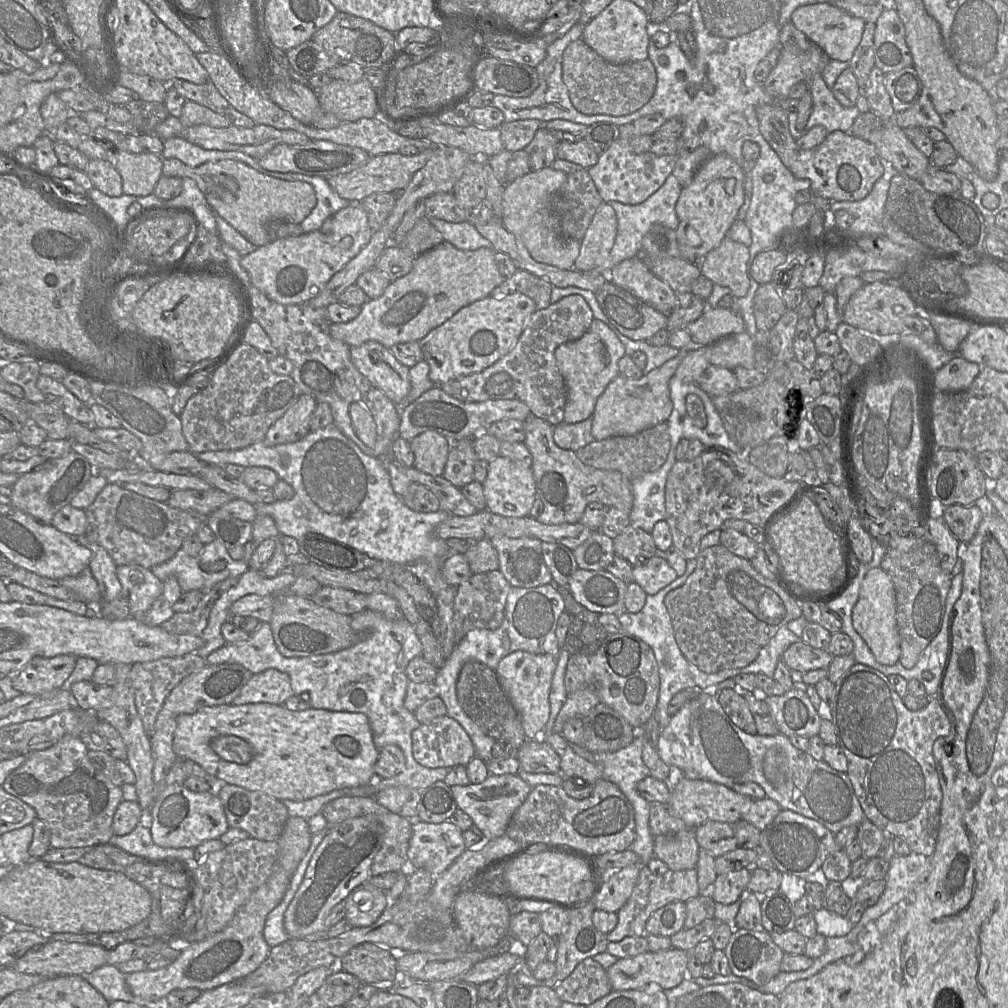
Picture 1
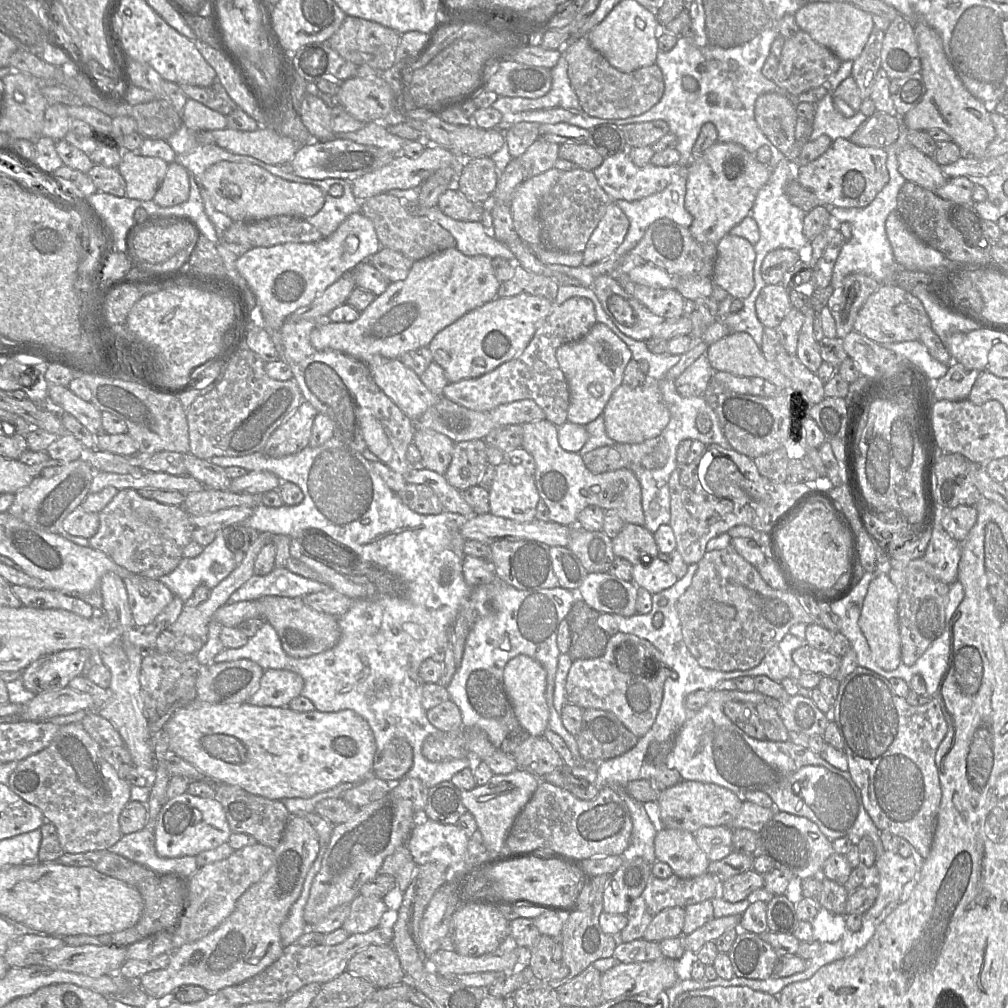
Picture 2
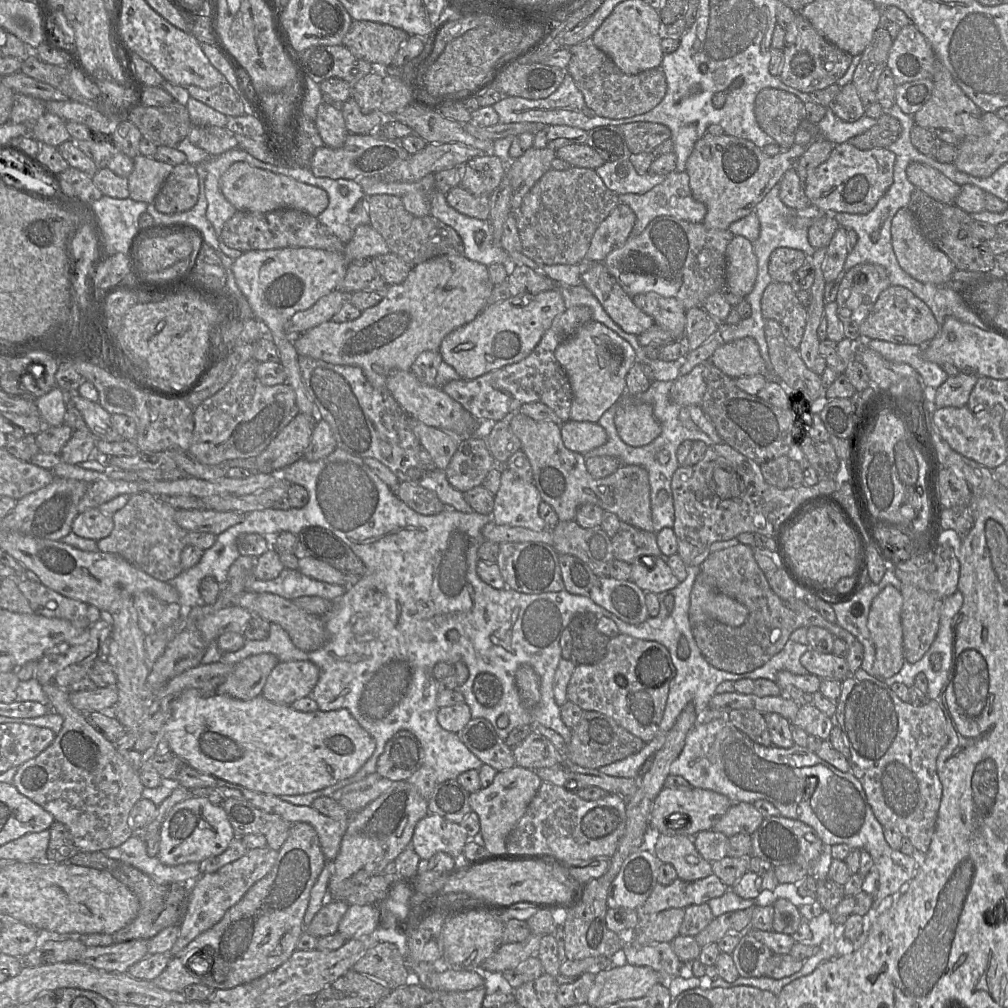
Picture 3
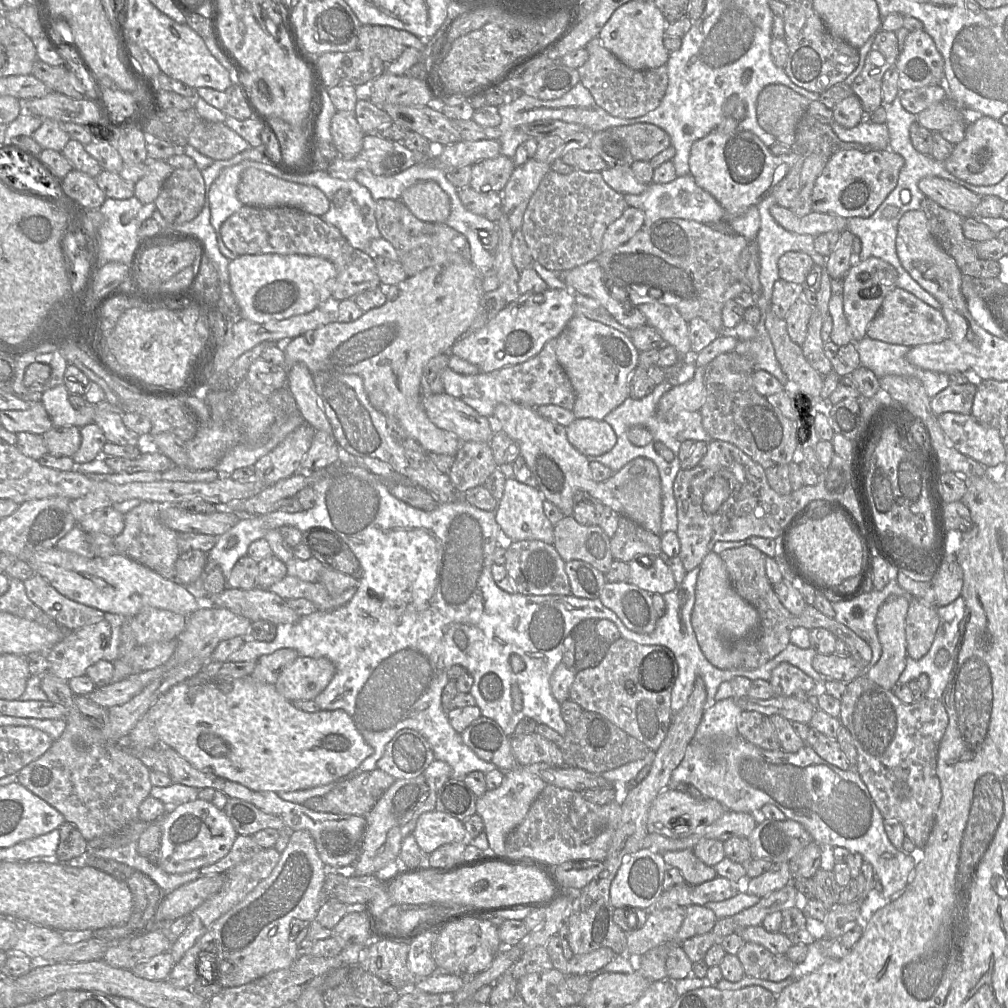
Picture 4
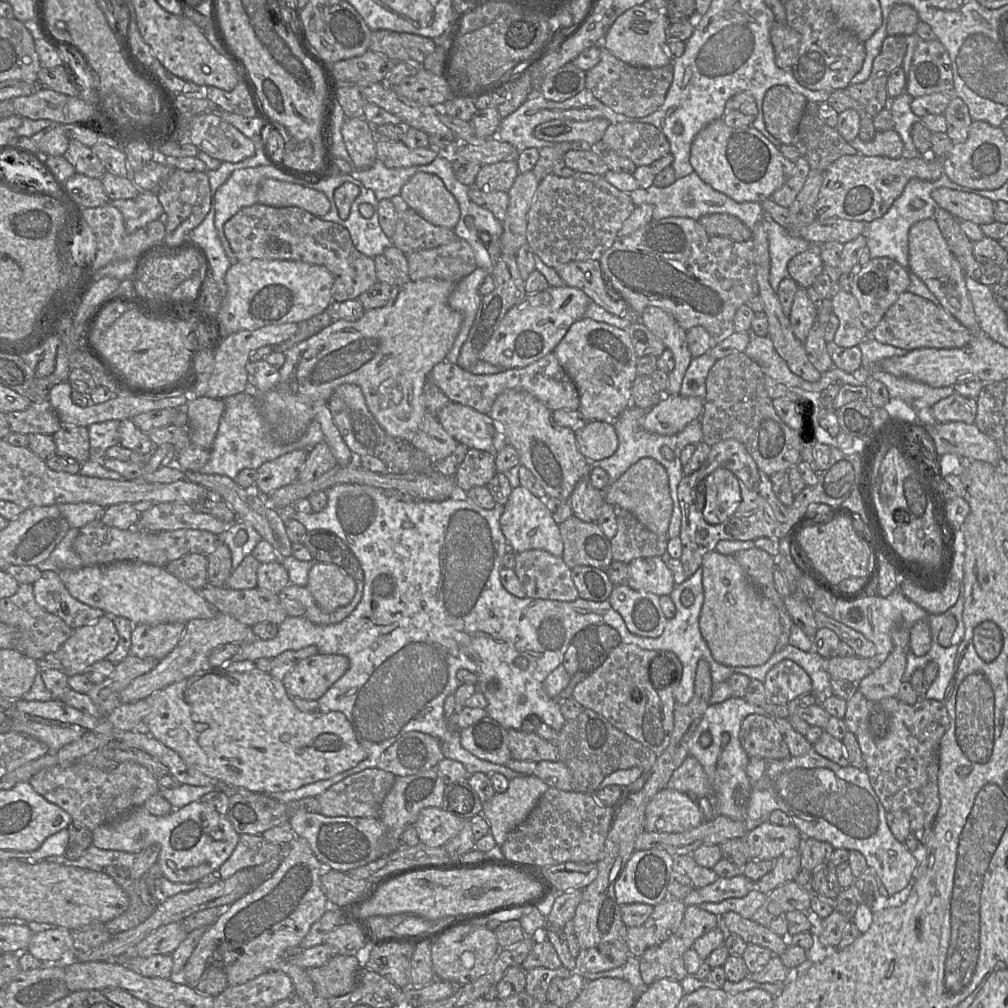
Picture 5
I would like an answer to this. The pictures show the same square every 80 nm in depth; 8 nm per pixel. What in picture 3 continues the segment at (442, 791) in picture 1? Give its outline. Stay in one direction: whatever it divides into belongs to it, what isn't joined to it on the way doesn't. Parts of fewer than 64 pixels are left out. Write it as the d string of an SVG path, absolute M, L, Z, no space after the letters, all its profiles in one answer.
M456 780L437 784L428 799L428 813L460 824L472 811L469 793Z

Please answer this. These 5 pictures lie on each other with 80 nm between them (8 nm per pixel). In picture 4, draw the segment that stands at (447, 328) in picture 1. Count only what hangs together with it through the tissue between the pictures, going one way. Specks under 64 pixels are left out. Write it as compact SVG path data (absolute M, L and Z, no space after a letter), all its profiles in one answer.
M566 287L523 294L503 308L485 326L457 339L450 353L477 366L480 373L490 373L520 364L537 355L546 342L558 338L574 315L575 295Z

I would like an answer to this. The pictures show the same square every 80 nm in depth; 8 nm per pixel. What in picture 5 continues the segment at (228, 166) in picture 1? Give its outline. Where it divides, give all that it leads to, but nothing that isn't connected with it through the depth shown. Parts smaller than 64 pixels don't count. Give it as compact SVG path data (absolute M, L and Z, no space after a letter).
M273 178L260 182L257 201L272 207L299 207L320 218L330 210L330 202L324 193Z

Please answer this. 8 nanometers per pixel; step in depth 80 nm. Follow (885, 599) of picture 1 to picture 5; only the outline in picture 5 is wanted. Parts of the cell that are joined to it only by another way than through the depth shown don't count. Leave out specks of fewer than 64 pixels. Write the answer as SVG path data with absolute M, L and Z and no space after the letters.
M910 630L892 632L893 649L879 668L864 677L857 686L869 701L896 697L903 682L909 649Z

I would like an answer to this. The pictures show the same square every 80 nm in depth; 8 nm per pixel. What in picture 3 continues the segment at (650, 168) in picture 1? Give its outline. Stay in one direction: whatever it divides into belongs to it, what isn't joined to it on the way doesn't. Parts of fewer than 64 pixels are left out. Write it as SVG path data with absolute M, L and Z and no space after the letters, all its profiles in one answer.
M630 160L605 162L595 169L605 186L618 195L644 194L662 183L667 175L648 172L639 174Z

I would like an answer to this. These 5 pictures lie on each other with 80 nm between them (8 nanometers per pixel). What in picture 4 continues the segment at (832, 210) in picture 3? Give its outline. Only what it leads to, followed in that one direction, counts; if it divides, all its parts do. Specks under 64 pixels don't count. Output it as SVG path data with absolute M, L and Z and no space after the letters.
M842 150L833 154L816 179L812 191L812 210L844 218L869 218L895 189L904 158L890 150L868 153Z

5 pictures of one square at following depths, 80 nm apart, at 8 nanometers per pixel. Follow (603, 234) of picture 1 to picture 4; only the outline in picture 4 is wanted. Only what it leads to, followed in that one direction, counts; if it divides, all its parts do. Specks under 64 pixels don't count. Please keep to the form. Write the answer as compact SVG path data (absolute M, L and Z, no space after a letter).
M628 206L621 217L606 229L602 239L602 252L617 248L632 238L644 226L644 217L643 210Z

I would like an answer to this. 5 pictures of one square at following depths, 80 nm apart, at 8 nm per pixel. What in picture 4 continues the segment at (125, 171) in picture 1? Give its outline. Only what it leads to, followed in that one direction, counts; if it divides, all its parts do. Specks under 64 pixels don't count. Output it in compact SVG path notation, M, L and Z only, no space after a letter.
M148 155L146 162L141 163L146 164L146 173L134 183L134 196L142 203L151 203L157 198L163 182L173 172L174 168L166 160L148 159Z

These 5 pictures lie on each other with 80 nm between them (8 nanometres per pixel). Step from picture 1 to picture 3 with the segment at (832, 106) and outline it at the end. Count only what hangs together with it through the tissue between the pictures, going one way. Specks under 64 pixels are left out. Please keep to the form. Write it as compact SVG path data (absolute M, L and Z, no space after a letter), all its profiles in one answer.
M830 107L827 108L824 118L817 124L821 137L833 144L847 142L850 138L863 134L876 124L876 120L863 115L855 122L845 122L837 117Z

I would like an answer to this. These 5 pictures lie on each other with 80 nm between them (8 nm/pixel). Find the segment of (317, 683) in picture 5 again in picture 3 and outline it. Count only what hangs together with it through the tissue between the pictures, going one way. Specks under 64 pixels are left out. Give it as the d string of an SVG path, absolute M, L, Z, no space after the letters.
M310 661L279 662L269 674L261 696L280 705L308 697L317 684L319 668Z

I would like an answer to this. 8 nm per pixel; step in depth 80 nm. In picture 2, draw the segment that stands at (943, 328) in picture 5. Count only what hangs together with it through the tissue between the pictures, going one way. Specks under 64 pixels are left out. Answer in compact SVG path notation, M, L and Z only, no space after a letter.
M881 284L859 310L853 330L882 344L919 340L926 327L931 327L931 321L918 298L901 287Z

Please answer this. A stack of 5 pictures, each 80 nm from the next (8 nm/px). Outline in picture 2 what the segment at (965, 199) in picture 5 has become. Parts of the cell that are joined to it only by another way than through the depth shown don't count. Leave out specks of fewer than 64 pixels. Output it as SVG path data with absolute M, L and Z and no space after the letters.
M906 145L897 156L898 170L906 181L913 182L931 192L934 192L946 184L949 177L945 176L935 160L920 152L913 145Z

